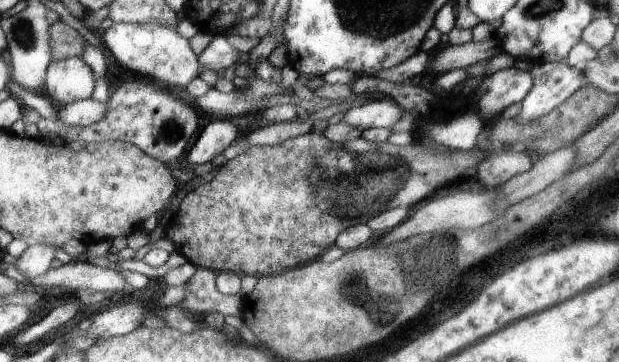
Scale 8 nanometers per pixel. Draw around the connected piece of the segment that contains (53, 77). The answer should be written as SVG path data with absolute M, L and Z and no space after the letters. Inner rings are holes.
M80 57L57 59L46 66L43 79L45 90L56 108L74 100L89 99L94 76Z

